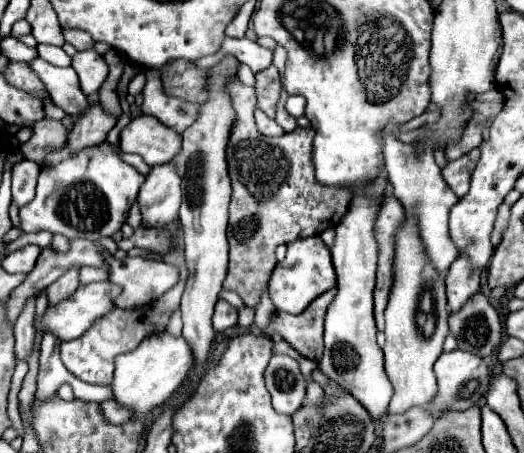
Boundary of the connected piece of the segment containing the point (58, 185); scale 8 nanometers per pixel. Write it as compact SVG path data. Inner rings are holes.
M107 142L83 148L59 164L40 170L33 202L19 208L21 228L23 232L49 230L53 234L63 234L69 240L87 238L91 242L113 236L127 220L127 212L135 202L143 180L145 176L123 162Z

